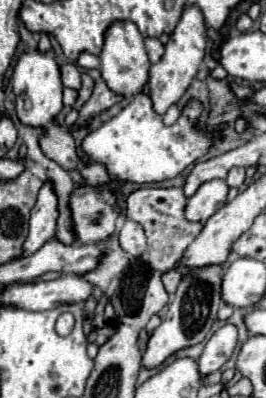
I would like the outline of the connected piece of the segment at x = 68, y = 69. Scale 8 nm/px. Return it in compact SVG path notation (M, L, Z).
M60 64L60 74L62 74L62 84L68 86L68 88L74 88L78 90L80 88L80 72L76 68L76 64Z

